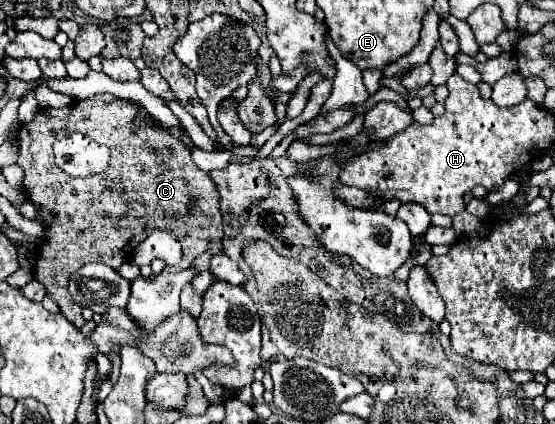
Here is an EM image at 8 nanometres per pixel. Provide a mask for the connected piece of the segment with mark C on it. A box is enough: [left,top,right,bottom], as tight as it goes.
[18,94,222,330]

